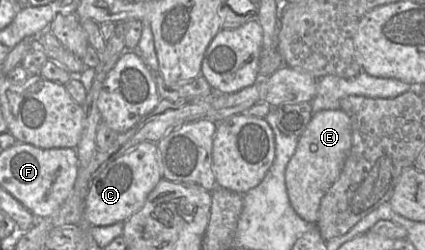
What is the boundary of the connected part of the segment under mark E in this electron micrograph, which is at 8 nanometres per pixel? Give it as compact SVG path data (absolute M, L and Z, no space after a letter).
M342 109L313 114L290 159L285 182L290 203L305 221L317 224L322 198L338 179L352 146L351 120Z

